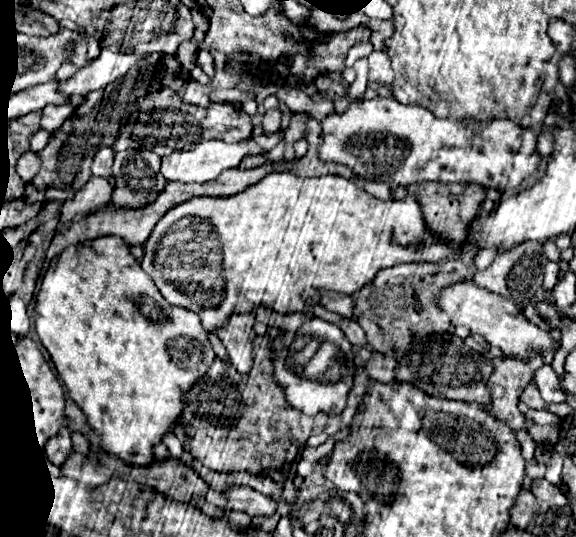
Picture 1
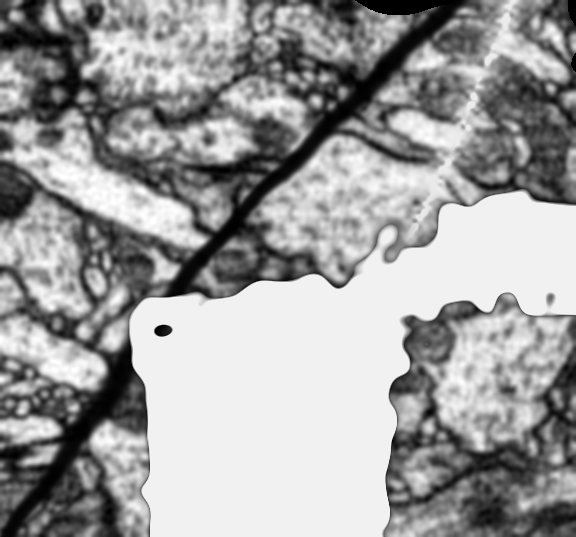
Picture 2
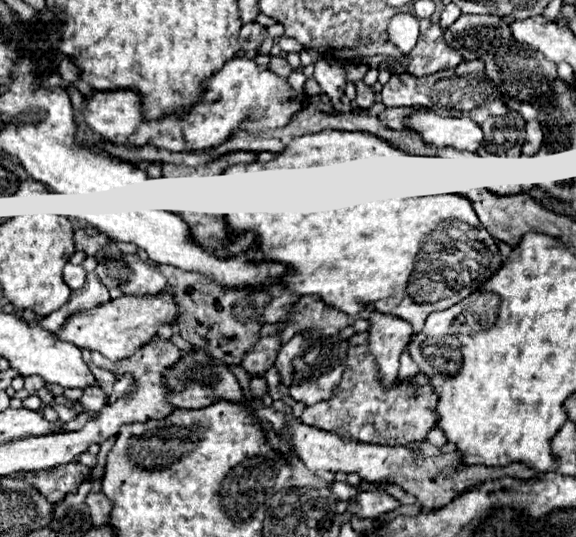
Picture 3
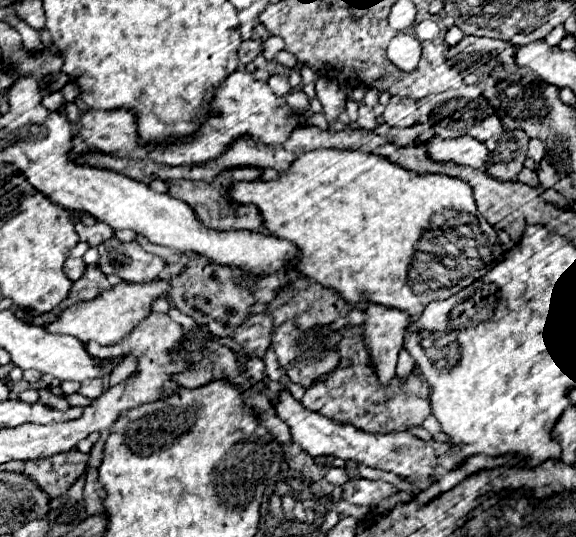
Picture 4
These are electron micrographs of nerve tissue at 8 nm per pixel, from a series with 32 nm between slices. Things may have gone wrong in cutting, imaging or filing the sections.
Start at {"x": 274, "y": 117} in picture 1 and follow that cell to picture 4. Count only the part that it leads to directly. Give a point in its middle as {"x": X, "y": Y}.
{"x": 366, "y": 120}

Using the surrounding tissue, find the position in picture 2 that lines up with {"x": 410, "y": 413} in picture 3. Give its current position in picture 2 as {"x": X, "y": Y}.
{"x": 398, "y": 402}

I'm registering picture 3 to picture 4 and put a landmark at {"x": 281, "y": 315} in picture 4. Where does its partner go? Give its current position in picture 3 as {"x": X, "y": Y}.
{"x": 283, "y": 336}

